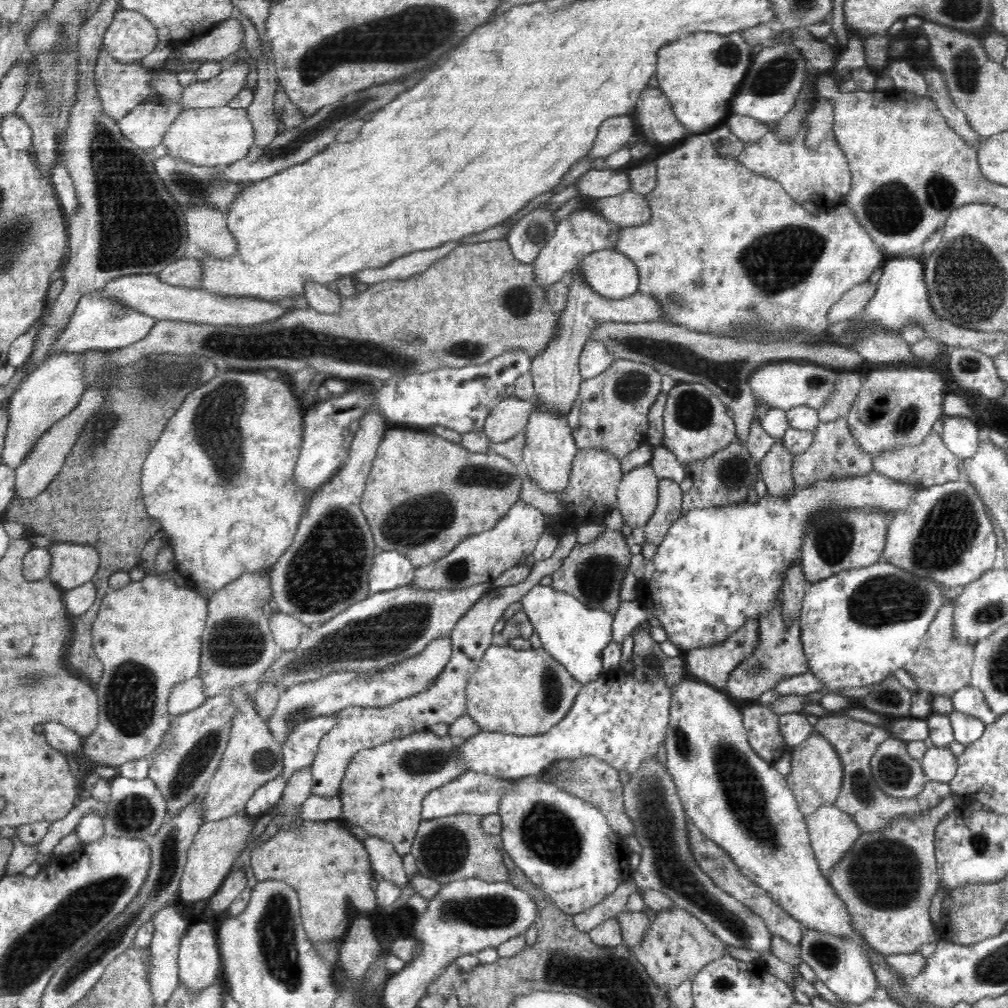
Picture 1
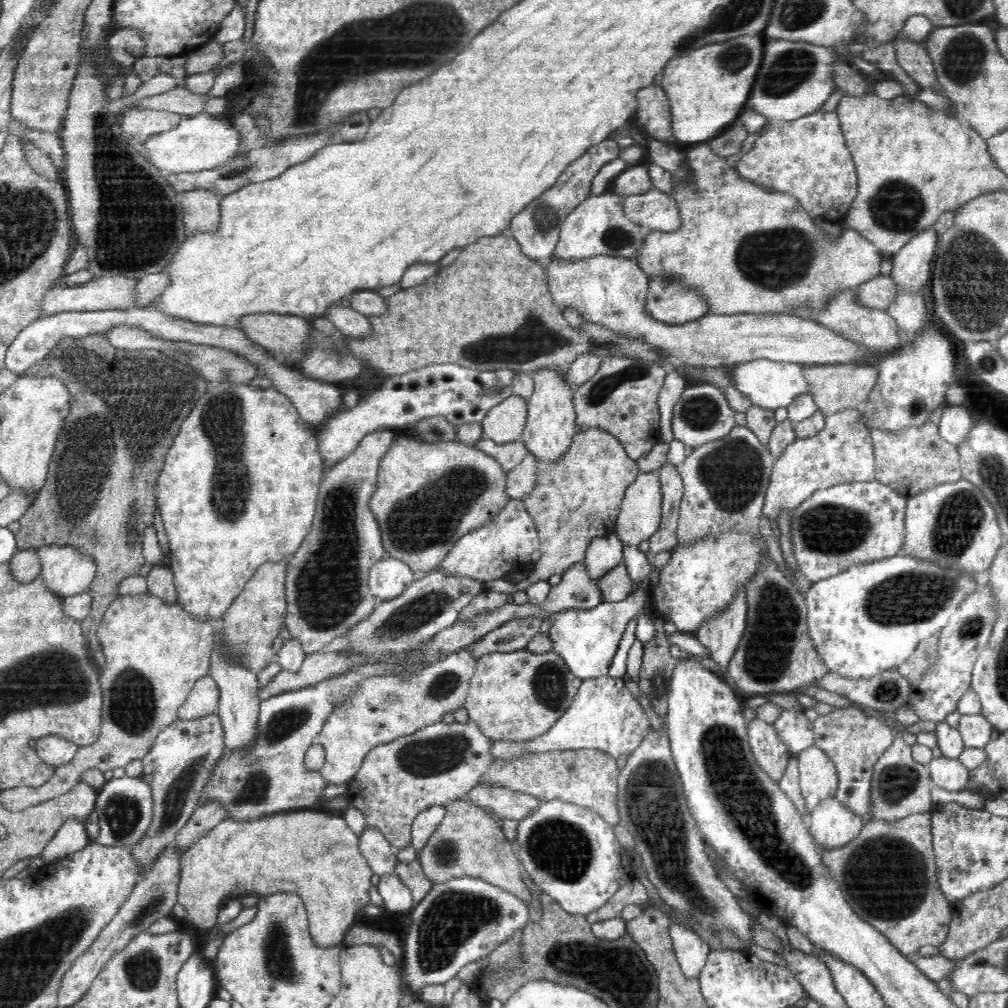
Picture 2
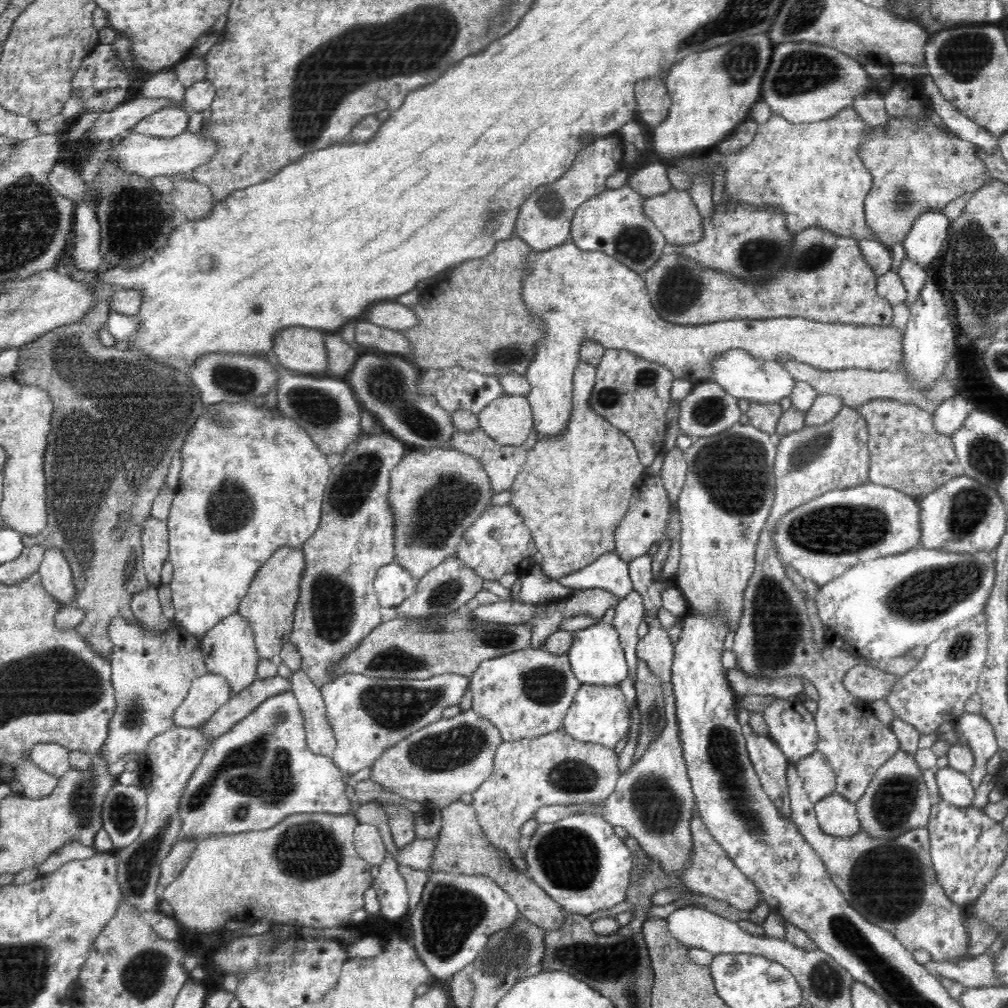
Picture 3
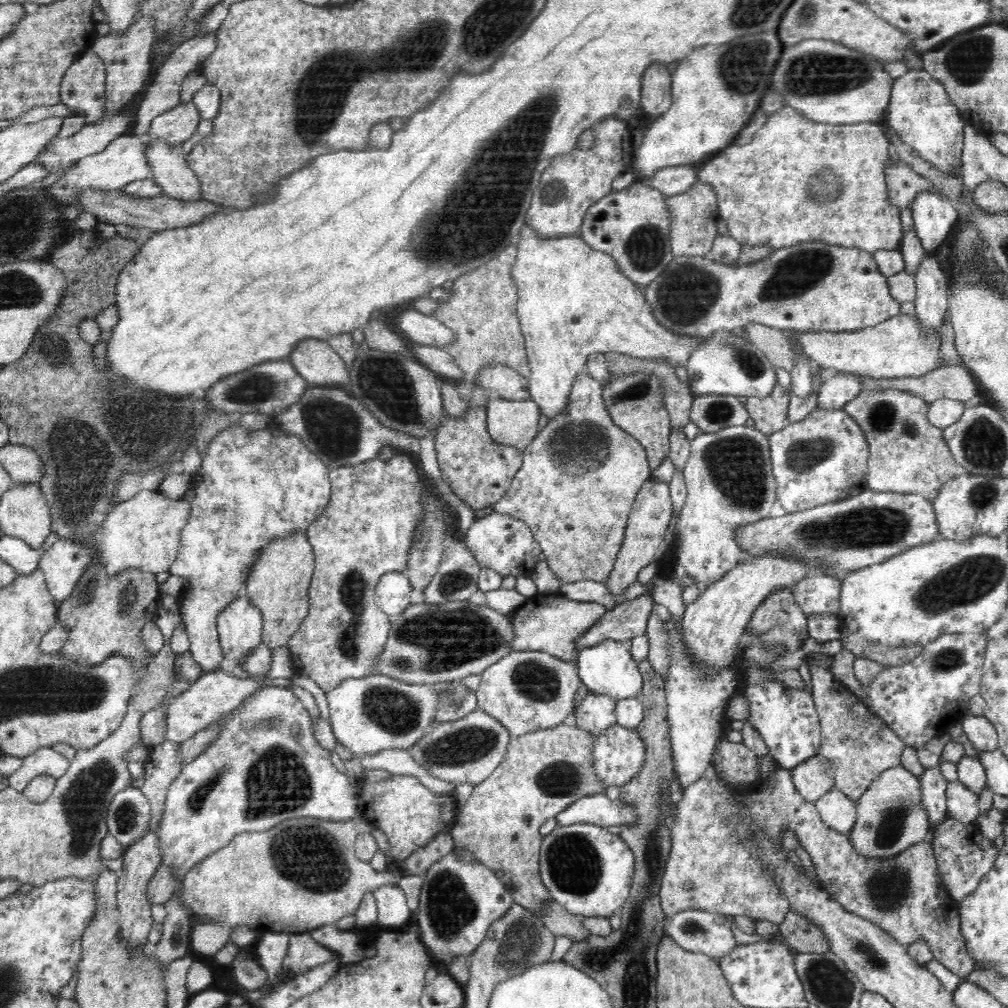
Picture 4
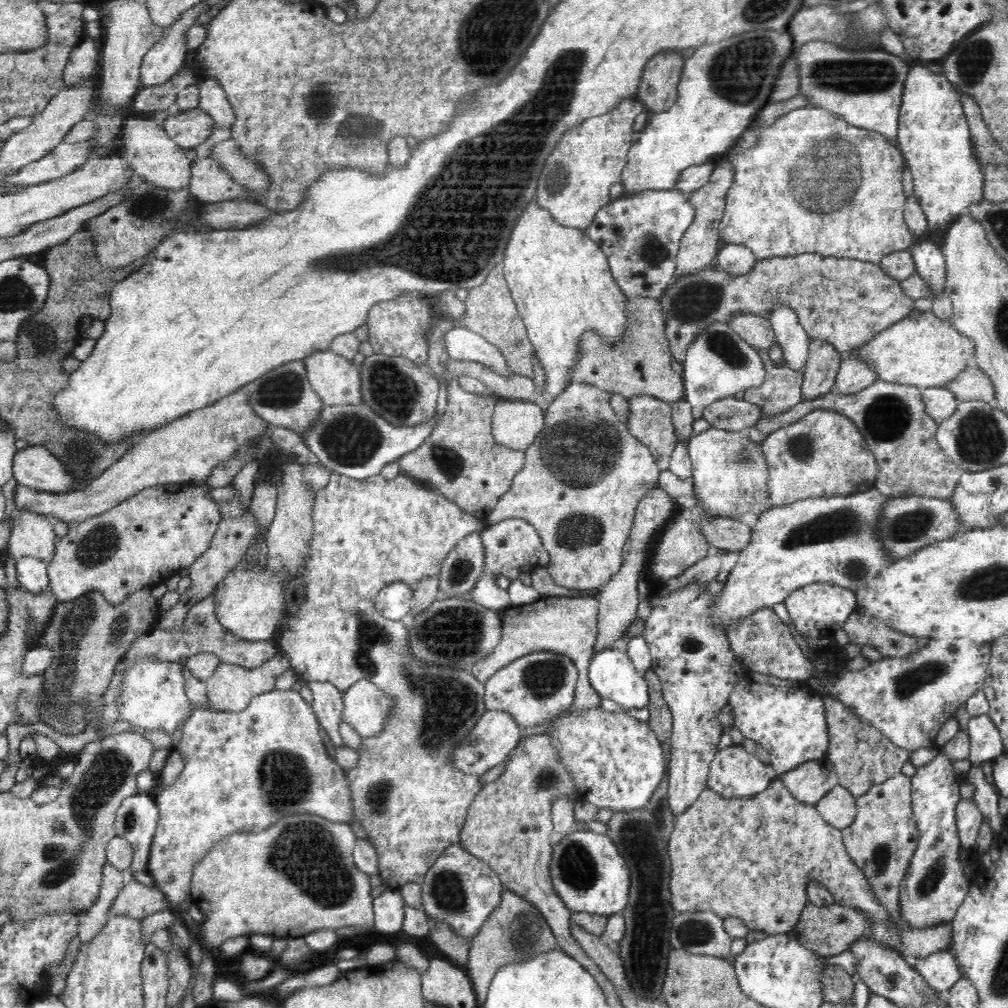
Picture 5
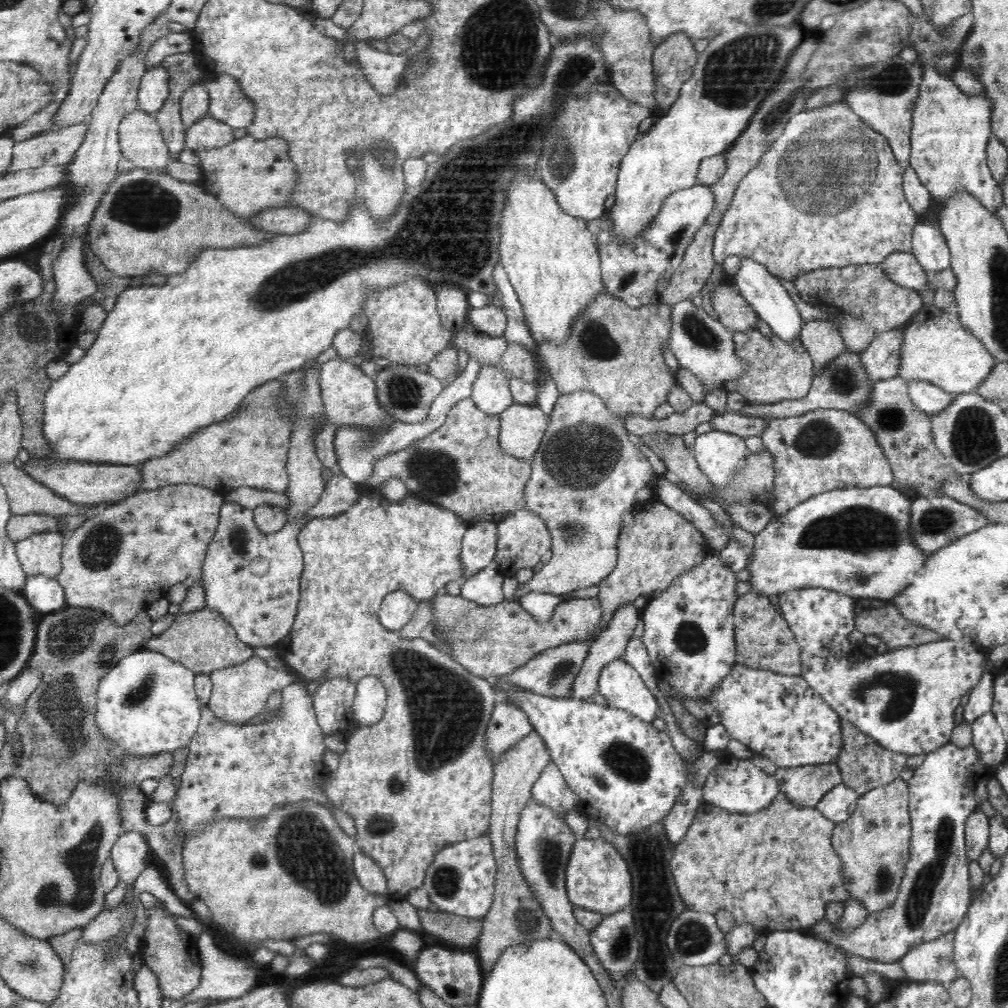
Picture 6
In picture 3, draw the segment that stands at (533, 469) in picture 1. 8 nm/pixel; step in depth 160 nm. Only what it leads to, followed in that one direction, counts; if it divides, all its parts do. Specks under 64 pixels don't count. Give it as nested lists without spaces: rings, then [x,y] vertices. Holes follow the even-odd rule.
[[[568,240],[566,243],[561,243],[560,246],[549,247],[546,251],[533,251],[526,256],[526,260],[523,261],[523,279],[521,280],[521,300],[524,300],[525,310],[528,314],[531,314],[539,324],[541,324],[541,332],[546,332],[543,337],[537,340],[536,347],[533,350],[532,362],[529,363],[528,370],[525,377],[529,380],[531,386],[530,392],[527,394],[529,405],[532,409],[533,416],[533,430],[538,434],[538,438],[549,437],[550,435],[557,435],[560,431],[564,430],[568,426],[568,420],[572,414],[572,400],[573,400],[573,376],[575,368],[581,361],[579,350],[580,345],[586,339],[592,339],[604,346],[604,348],[612,349],[628,349],[628,352],[636,353],[642,358],[649,360],[650,362],[657,362],[662,366],[672,371],[675,378],[684,378],[689,380],[694,385],[698,382],[704,382],[709,374],[709,368],[711,364],[709,362],[717,358],[718,355],[724,354],[726,350],[734,350],[734,348],[748,351],[750,354],[755,355],[756,358],[764,358],[772,361],[780,359],[795,359],[798,362],[814,366],[820,370],[835,371],[840,369],[870,369],[876,372],[882,372],[883,370],[898,370],[899,366],[904,362],[904,346],[903,346],[903,331],[900,327],[896,327],[891,323],[888,326],[876,326],[876,325],[841,325],[840,323],[825,323],[818,321],[809,321],[800,317],[782,317],[771,318],[770,320],[738,320],[738,321],[716,321],[705,325],[698,326],[682,326],[675,325],[666,322],[655,311],[655,308],[651,305],[651,299],[649,298],[649,292],[646,288],[646,281],[642,277],[641,273],[630,270],[627,266],[624,266],[621,262],[616,261],[614,258],[607,256],[599,251],[584,251],[580,247],[576,246],[574,242]]]

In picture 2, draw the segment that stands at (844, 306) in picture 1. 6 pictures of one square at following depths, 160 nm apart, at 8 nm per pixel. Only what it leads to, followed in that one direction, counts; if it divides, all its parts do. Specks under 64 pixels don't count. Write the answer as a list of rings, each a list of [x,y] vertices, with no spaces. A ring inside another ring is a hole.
[[[878,275],[864,284],[859,284],[858,301],[870,307],[887,310],[897,296],[897,284],[890,275]]]

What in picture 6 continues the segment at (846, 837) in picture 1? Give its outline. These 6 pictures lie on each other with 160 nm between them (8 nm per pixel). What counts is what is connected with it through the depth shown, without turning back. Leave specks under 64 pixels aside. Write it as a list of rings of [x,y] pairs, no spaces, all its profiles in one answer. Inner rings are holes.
[[[844,784],[833,786],[815,806],[826,818],[835,823],[848,820],[853,810],[856,808],[860,795]]]

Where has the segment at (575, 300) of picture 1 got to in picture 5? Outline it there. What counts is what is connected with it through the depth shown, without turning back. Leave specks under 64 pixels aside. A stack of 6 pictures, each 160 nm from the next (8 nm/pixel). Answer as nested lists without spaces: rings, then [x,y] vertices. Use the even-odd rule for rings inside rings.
[[[804,254],[800,257],[786,257],[772,261],[754,263],[753,269],[746,274],[734,276],[716,267],[708,267],[686,278],[676,278],[667,286],[666,292],[657,298],[662,303],[663,314],[667,317],[666,333],[675,360],[682,363],[686,353],[684,346],[692,342],[692,334],[697,334],[708,323],[726,322],[733,313],[750,311],[762,318],[774,303],[786,303],[799,317],[800,324],[811,339],[829,342],[836,350],[848,355],[848,352],[869,342],[881,330],[890,328],[894,323],[906,318],[915,308],[915,299],[910,298],[899,281],[888,276],[878,263],[851,260],[850,258],[824,258],[817,254]]]

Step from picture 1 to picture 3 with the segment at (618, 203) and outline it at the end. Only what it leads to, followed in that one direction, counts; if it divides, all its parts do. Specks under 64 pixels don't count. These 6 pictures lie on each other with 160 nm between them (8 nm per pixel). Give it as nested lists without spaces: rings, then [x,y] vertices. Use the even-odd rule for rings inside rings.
[[[672,188],[664,194],[648,197],[644,209],[669,246],[688,246],[704,238],[702,214],[687,190]]]

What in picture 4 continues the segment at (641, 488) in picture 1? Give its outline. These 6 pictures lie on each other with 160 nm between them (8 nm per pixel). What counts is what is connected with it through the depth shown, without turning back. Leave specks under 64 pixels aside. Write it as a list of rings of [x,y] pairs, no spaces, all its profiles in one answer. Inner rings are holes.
[[[650,480],[636,496],[631,516],[628,518],[627,537],[624,537],[615,566],[605,582],[608,591],[616,599],[614,608],[626,603],[628,589],[637,581],[640,570],[651,562],[656,562],[662,551],[666,549],[664,540],[666,540],[666,532],[673,516],[671,503],[670,488],[666,482]]]

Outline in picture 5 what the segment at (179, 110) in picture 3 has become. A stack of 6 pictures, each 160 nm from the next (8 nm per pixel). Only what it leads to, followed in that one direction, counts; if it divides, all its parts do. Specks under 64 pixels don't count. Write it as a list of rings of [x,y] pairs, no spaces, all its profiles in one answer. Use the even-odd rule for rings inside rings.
[[[198,108],[188,113],[168,116],[162,127],[181,149],[188,150],[204,142],[214,125],[216,120]]]

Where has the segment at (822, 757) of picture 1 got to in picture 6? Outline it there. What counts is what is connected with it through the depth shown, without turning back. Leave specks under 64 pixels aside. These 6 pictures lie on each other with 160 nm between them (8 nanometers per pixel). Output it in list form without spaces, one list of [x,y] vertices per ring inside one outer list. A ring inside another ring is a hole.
[[[836,764],[806,765],[794,768],[777,768],[773,774],[778,779],[780,790],[799,807],[815,807],[833,786],[843,784],[841,772]]]

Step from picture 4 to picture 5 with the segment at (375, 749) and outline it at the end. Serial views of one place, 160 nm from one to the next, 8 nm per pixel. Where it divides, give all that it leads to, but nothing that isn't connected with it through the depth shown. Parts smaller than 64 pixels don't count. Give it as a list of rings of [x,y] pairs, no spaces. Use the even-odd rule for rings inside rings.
[[[360,679],[343,691],[343,721],[362,738],[380,735],[390,705],[382,689],[368,679]]]

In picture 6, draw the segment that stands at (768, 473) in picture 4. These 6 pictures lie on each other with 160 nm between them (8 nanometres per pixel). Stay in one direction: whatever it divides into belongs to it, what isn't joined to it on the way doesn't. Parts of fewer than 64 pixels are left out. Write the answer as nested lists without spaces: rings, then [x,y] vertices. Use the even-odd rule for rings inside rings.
[[[712,428],[693,442],[696,463],[716,488],[726,488],[734,474],[744,468],[746,443],[740,435]]]

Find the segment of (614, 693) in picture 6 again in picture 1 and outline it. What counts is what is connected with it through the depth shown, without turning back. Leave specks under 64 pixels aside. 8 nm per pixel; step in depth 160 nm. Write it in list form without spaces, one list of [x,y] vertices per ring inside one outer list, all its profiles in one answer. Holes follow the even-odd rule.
[[[551,585],[534,586],[520,602],[542,642],[542,648],[561,662],[580,684],[592,682],[601,675],[604,671],[602,650],[612,641],[612,611],[586,606],[570,594],[555,590]]]

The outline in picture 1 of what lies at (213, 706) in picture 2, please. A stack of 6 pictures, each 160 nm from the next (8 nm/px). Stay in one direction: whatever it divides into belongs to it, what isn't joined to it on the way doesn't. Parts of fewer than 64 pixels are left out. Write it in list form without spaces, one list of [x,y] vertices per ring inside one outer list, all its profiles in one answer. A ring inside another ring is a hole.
[[[196,676],[175,686],[167,709],[175,717],[198,709],[206,700],[208,695],[206,695],[206,687],[203,686],[203,679]]]

